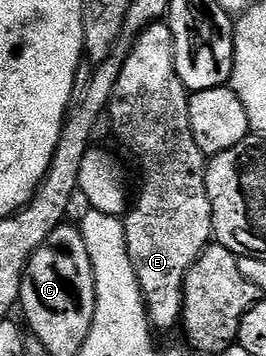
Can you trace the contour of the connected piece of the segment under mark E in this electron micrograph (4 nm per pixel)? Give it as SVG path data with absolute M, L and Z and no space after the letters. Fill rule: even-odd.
M158 22L145 28L132 41L133 49L128 49L125 62L121 67L119 74L119 82L115 82L115 90L113 97L109 103L107 111L114 122L113 136L125 148L130 148L137 155L137 160L141 163L141 193L136 193L135 199L132 201L131 207L126 211L123 219L125 221L125 233L127 234L127 254L131 258L131 266L135 266L135 278L139 278L139 286L143 290L143 298L145 299L145 309L149 315L149 322L154 329L161 328L177 328L181 318L181 307L183 306L183 290L185 289L185 279L191 270L193 263L203 254L203 250L208 248L214 239L213 234L213 215L211 214L211 198L207 198L207 186L205 185L205 165L207 157L203 154L203 150L199 150L199 146L195 146L195 134L191 134L191 118L187 114L187 106L189 105L189 97L191 95L188 88L183 86L183 82L179 78L179 74L175 70L175 46L171 38L171 30L168 23Z

